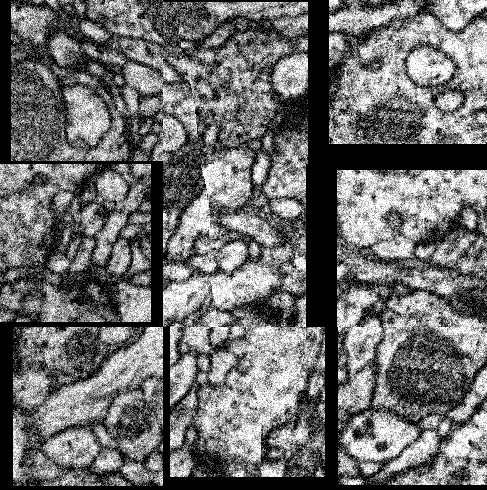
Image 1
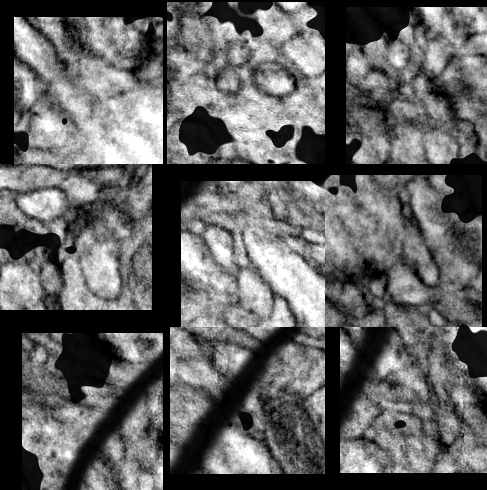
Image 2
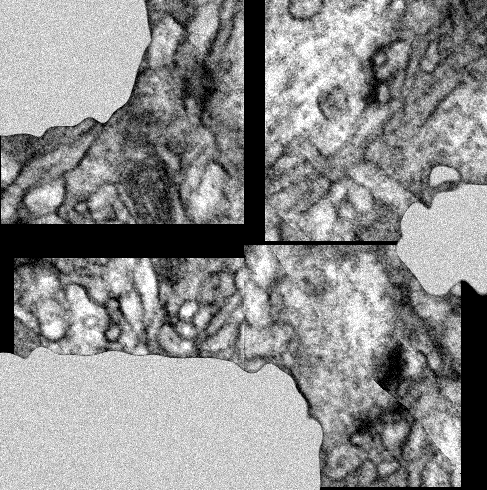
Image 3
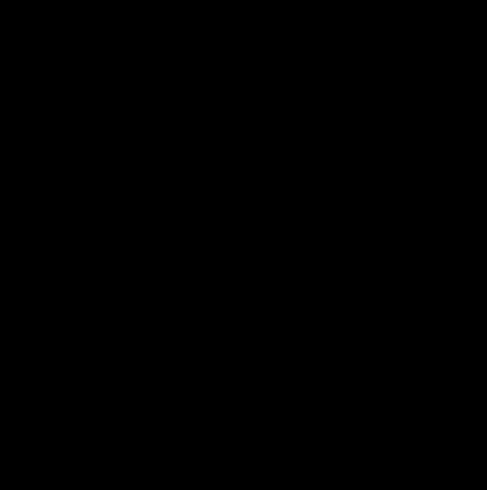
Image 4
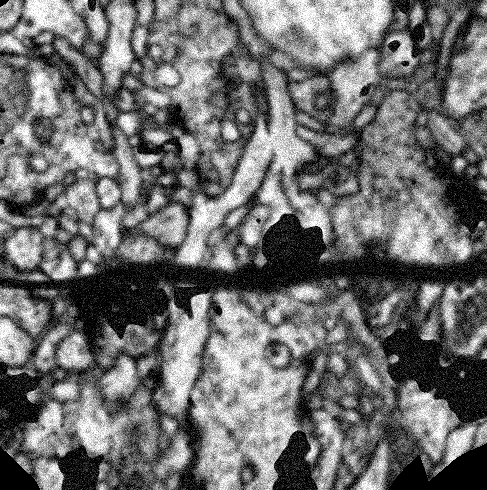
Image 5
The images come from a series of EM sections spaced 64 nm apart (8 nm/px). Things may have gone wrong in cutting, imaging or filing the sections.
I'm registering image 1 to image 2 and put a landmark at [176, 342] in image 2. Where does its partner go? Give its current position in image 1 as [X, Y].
[386, 43]

